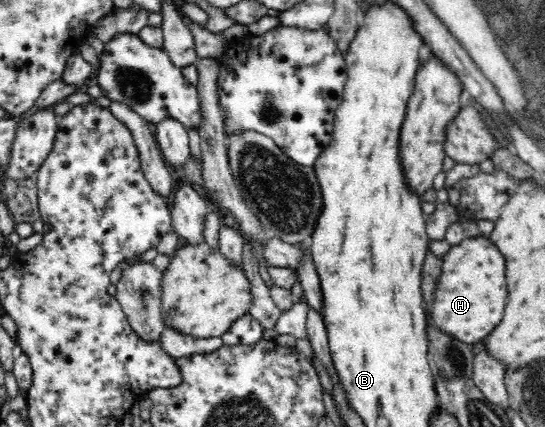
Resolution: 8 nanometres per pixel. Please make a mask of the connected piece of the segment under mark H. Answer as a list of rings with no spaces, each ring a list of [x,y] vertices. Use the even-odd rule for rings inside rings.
[[[464,238],[442,258],[442,273],[434,291],[432,311],[427,310],[430,324],[445,335],[466,344],[483,341],[499,324],[506,305],[506,281],[504,281],[504,257],[485,238]]]

